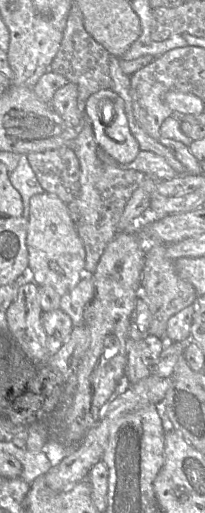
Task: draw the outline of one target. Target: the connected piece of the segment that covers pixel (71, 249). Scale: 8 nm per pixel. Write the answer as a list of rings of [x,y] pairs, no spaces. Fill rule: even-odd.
[[[45,191],[30,198],[26,244],[29,268],[37,285],[49,285],[62,296],[71,291],[84,276],[86,254],[83,242],[67,204],[56,195]]]

